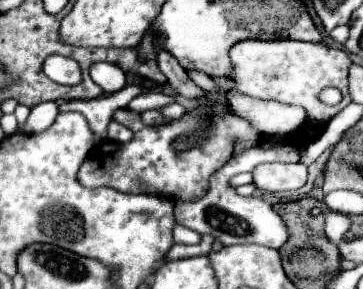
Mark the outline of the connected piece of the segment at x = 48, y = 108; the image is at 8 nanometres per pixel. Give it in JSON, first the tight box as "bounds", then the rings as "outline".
{"bounds":[24,101,58,133],"outline":[[[54,101],[38,103],[36,107],[32,107],[28,121],[24,125],[24,131],[26,133],[42,133],[54,123],[56,115],[58,115],[58,105]]]}

